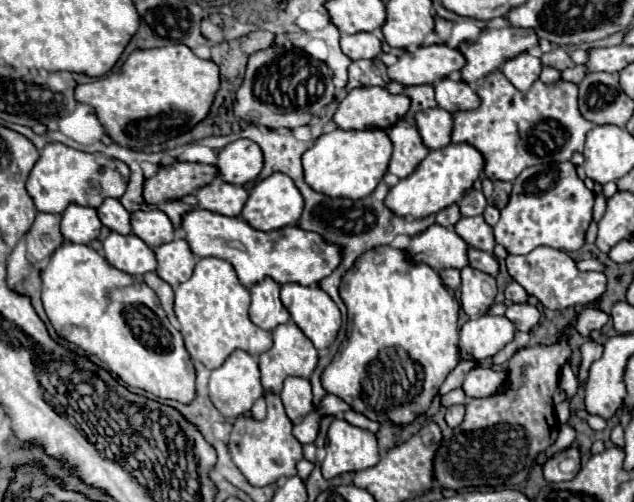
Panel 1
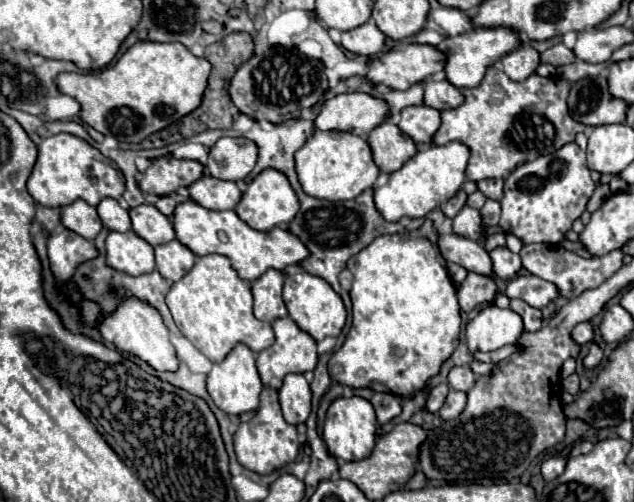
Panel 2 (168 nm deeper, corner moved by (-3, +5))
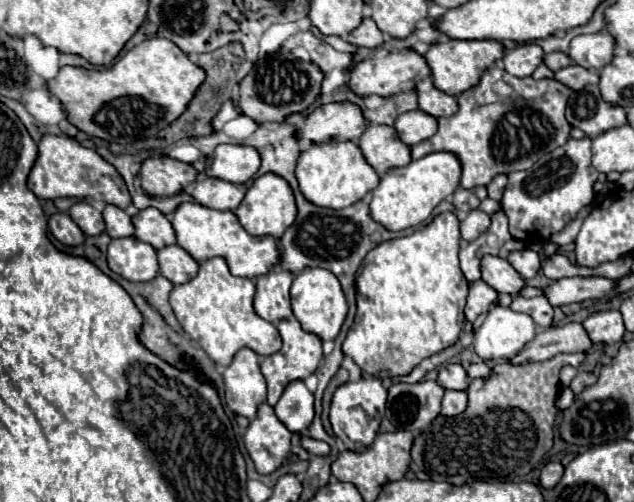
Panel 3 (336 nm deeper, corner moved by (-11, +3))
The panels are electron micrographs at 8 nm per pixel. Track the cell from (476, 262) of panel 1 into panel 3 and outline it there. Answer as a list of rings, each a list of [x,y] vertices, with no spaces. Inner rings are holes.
[[[523,249],[523,251],[513,251],[509,253],[507,261],[513,265],[513,269],[523,277],[523,279],[533,279],[537,275],[537,271],[541,269],[541,257],[539,253],[531,251],[531,249]]]

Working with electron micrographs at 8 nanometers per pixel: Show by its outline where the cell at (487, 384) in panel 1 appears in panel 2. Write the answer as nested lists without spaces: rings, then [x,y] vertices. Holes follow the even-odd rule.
[[[469,365],[465,367],[453,367],[447,375],[447,383],[451,389],[457,389],[457,391],[469,391],[473,387],[473,371]]]

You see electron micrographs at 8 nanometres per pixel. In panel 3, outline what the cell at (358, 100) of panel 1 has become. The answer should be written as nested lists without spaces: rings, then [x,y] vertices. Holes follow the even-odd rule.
[[[325,103],[317,107],[307,119],[305,129],[299,131],[299,139],[309,139],[313,143],[327,141],[357,141],[369,121],[355,103]]]

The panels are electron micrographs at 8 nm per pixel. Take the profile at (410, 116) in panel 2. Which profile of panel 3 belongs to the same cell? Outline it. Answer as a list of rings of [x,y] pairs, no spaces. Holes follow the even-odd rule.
[[[415,109],[415,111],[407,111],[407,113],[399,115],[395,121],[395,129],[397,129],[401,141],[411,147],[411,145],[421,143],[421,141],[429,139],[431,135],[435,135],[437,119],[433,115],[427,115],[423,111]]]

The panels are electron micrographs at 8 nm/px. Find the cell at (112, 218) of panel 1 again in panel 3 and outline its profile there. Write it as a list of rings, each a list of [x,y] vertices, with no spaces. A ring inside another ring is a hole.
[[[105,205],[103,219],[105,219],[105,225],[107,225],[105,231],[113,239],[115,237],[131,237],[135,233],[135,227],[131,223],[131,217],[123,209],[119,209],[115,205]]]

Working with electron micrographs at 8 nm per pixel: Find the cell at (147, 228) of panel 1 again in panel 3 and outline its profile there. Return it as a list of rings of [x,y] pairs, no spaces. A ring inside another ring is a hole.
[[[149,207],[149,209],[139,211],[133,217],[133,225],[135,225],[135,237],[139,241],[153,245],[155,249],[163,249],[167,245],[177,243],[175,229],[171,227],[169,219],[159,209]]]

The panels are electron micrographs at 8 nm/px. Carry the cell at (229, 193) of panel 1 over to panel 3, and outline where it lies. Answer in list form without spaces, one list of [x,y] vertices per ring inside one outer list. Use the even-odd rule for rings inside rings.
[[[207,177],[205,181],[197,181],[193,187],[193,199],[205,207],[221,209],[221,211],[235,211],[239,203],[243,201],[243,191],[237,189],[237,185],[221,179]]]

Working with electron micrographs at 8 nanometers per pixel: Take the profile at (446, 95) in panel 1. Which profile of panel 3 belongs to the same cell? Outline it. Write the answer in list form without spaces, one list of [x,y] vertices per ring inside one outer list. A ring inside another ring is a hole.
[[[433,87],[425,93],[419,93],[419,109],[433,117],[447,117],[447,115],[453,115],[455,111],[459,111],[459,103],[455,97]]]

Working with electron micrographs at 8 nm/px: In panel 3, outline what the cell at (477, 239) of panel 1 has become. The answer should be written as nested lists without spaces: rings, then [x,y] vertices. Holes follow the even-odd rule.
[[[475,209],[461,221],[461,237],[465,241],[475,241],[489,227],[489,223],[491,223],[489,215],[479,211],[479,209]]]

